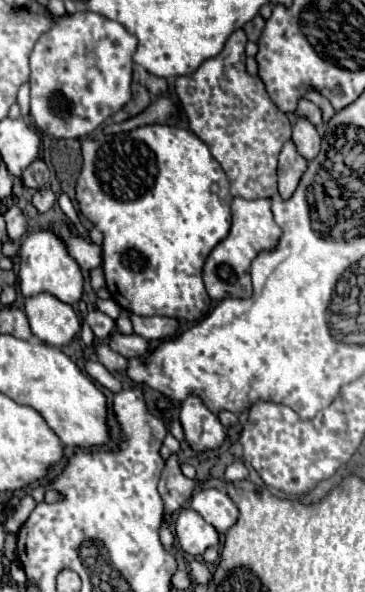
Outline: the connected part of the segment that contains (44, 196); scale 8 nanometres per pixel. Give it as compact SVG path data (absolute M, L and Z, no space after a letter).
M40 188L32 198L32 204L40 214L44 214L54 202L56 202L56 196L54 196L54 192L50 188Z

